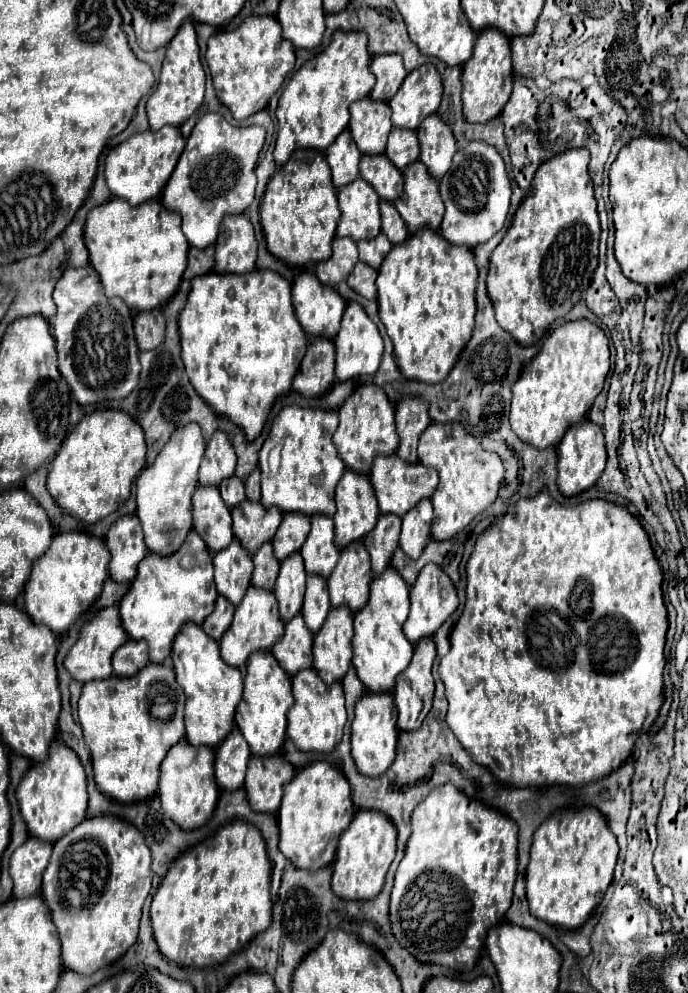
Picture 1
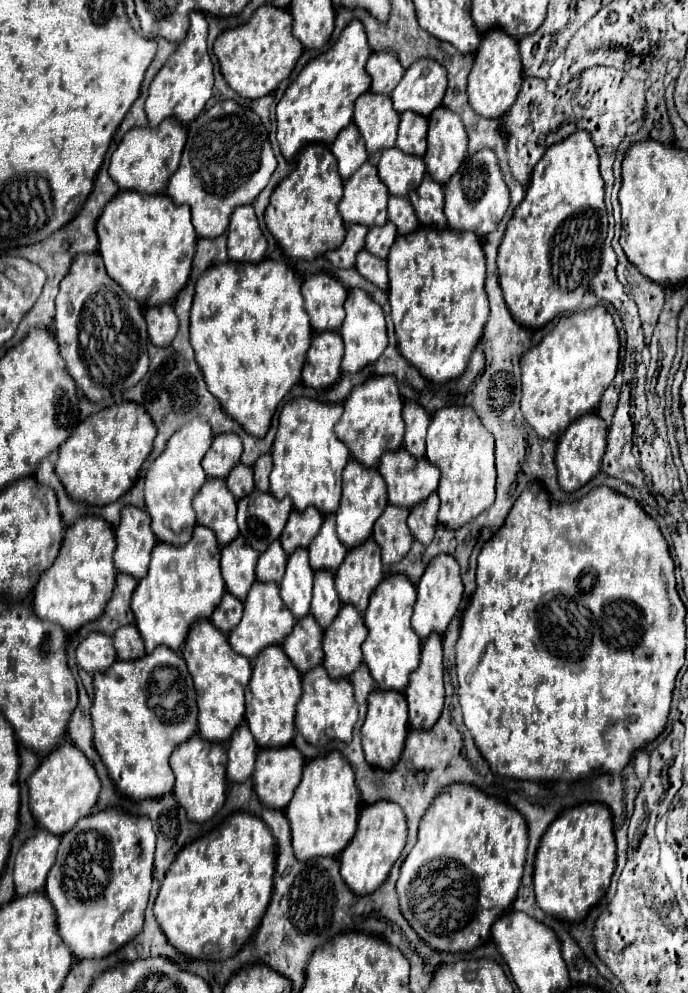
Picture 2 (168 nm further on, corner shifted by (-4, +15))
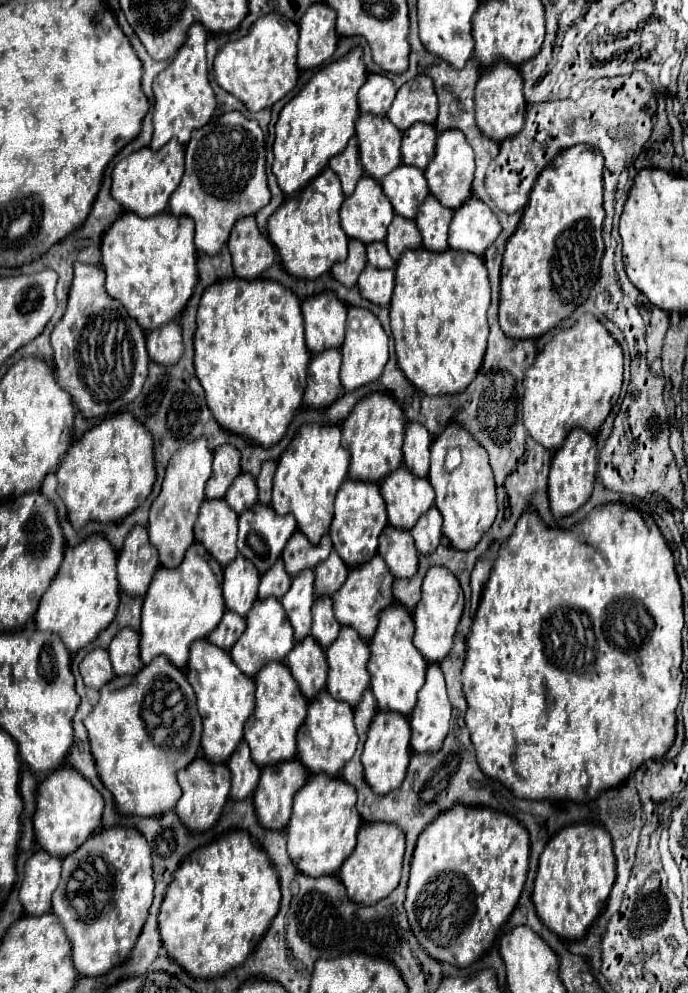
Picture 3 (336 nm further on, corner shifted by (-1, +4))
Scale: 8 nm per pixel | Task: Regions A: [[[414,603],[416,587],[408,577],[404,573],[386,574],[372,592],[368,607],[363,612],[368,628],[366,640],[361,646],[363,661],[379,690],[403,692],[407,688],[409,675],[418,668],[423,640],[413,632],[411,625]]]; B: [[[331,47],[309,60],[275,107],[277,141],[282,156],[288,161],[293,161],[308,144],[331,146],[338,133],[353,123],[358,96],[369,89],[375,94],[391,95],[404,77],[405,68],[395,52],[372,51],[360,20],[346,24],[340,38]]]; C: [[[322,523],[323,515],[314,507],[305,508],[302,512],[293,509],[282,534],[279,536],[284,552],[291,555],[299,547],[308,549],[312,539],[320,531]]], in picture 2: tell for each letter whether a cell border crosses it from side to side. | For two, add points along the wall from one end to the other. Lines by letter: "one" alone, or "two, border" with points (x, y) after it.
A: one
B: two, border (373, 53), (369, 56), (364, 66), (370, 79), (370, 88)
C: one

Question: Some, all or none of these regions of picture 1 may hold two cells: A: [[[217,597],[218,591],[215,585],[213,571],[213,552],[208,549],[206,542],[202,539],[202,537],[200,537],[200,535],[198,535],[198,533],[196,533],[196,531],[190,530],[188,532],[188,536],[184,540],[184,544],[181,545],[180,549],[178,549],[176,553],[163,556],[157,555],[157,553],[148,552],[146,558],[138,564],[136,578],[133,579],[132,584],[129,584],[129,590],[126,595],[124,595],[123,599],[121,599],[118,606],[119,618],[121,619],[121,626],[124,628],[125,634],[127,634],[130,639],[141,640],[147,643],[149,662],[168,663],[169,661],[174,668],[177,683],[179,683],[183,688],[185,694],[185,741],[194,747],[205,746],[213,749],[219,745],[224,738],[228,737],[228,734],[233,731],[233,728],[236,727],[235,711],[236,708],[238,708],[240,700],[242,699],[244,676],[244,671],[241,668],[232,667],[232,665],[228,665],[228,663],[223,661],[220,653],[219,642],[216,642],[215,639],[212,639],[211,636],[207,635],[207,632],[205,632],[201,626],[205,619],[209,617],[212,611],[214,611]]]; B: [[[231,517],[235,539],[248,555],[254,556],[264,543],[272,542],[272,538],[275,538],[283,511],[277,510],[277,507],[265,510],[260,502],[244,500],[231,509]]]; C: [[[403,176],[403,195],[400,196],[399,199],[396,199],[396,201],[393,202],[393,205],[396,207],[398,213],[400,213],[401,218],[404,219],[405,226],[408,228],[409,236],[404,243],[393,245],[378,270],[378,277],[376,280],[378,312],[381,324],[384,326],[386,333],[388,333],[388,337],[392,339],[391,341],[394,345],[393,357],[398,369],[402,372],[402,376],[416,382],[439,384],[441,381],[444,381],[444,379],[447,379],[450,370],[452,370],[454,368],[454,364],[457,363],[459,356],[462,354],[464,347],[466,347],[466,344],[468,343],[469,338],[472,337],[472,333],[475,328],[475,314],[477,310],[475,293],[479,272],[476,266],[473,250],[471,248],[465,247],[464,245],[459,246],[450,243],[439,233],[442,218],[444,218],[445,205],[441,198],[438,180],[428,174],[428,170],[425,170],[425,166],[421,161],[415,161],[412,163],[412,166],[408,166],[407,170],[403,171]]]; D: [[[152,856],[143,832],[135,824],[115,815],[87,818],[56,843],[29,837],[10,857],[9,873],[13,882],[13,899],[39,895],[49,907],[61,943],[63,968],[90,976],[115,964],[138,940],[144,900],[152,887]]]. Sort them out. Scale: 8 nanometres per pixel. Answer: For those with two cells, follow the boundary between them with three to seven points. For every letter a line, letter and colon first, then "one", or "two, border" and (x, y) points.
A: two, border (200, 625), (195, 622), (187, 622), (181, 628), (175, 635), (172, 643), (169, 661)
B: one
C: two, border (438, 232), (424, 227), (409, 234)
D: two, border (53, 844), (50, 858), (42, 873), (39, 893)

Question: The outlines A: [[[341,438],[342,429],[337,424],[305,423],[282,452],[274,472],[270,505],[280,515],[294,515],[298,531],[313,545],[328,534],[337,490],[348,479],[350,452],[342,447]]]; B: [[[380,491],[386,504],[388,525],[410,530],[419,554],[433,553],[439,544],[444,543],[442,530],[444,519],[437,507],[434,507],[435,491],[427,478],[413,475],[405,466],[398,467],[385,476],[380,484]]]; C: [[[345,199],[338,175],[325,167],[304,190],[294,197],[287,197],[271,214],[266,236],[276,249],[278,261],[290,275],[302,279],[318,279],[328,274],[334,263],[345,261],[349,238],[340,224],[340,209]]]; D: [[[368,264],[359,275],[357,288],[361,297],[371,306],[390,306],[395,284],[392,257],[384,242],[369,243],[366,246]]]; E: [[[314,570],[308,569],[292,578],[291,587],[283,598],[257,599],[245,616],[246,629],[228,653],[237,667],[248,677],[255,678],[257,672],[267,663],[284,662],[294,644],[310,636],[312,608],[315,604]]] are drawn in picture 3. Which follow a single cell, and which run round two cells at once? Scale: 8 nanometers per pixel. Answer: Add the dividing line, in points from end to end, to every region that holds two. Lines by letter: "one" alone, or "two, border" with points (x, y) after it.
A: one
B: two, border (433, 506), (414, 523), (410, 530)
C: one
D: two, border (367, 264), (371, 264), (377, 269), (393, 269)
E: two, border (280, 598), (280, 603), (292, 626), (293, 638), (296, 641)

